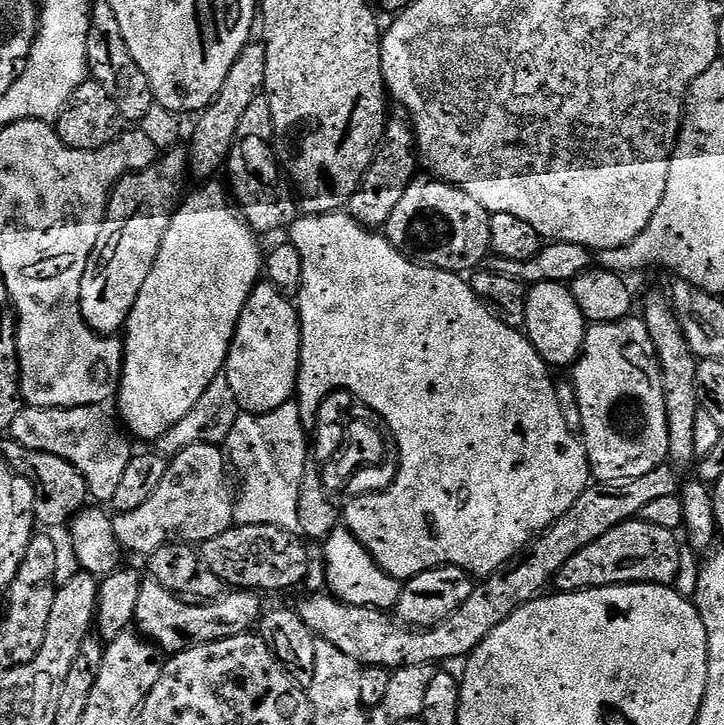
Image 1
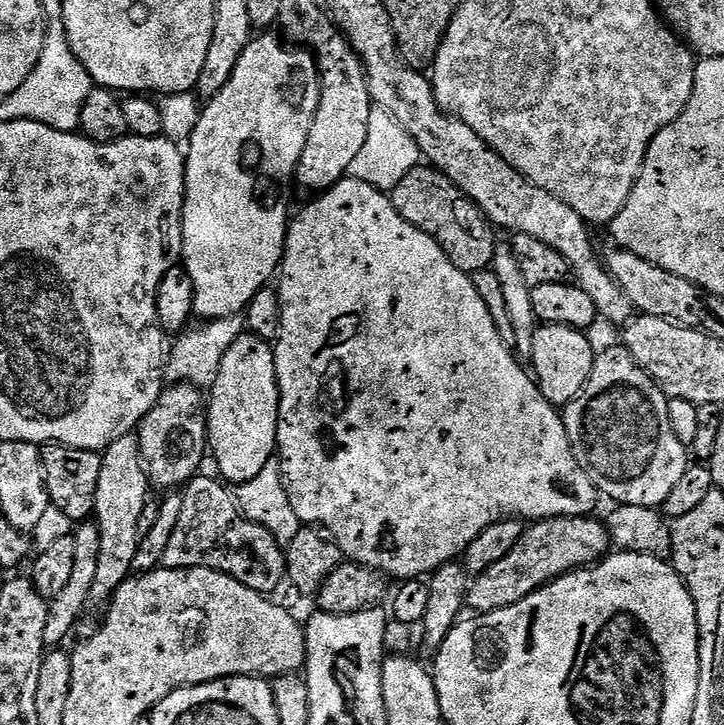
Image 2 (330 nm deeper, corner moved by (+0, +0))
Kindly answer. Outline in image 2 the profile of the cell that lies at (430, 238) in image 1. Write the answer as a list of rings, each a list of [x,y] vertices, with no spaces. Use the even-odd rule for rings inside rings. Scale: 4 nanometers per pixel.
[[[418,166],[390,190],[390,195],[398,214],[402,214],[406,222],[418,226],[418,230],[430,234],[430,238],[446,250],[448,260],[454,262],[458,270],[471,274],[491,268],[498,243],[497,233],[480,213],[480,207],[469,196],[462,194],[448,176],[431,166]]]

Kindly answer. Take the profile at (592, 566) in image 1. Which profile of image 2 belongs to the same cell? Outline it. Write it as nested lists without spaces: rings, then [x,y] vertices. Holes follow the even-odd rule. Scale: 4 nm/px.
[[[550,516],[546,520],[529,523],[514,550],[469,583],[467,607],[472,607],[473,613],[483,614],[514,606],[560,576],[603,560],[609,555],[613,542],[608,535],[607,523],[596,519],[592,516]]]

